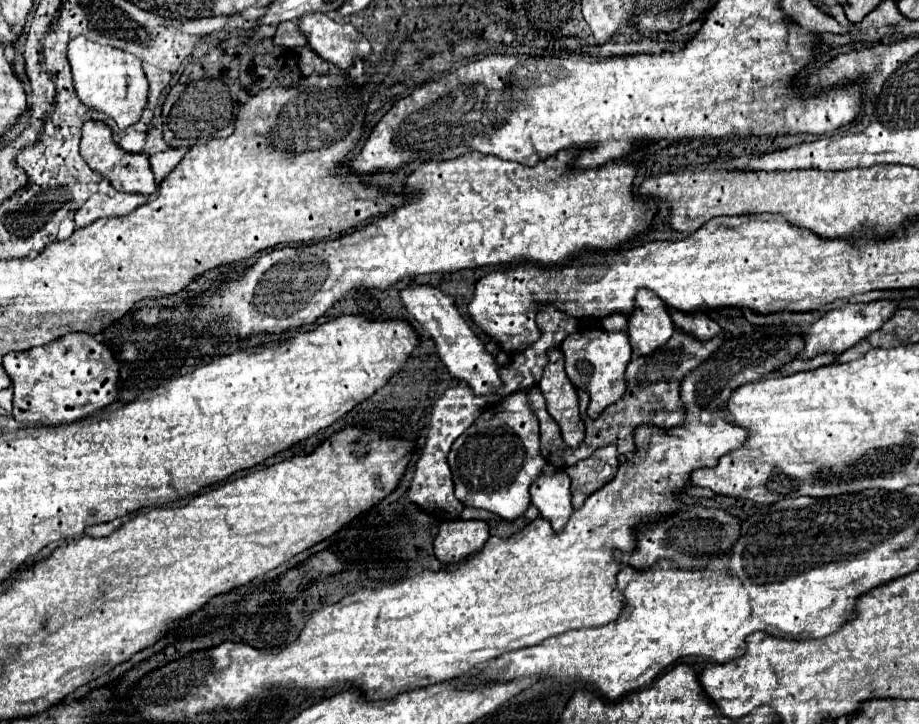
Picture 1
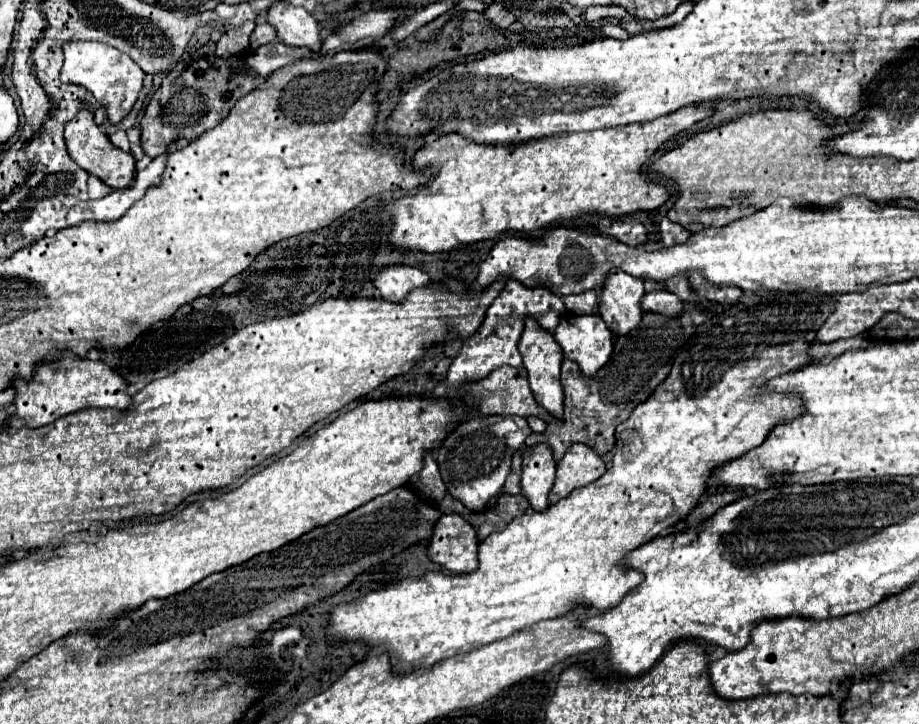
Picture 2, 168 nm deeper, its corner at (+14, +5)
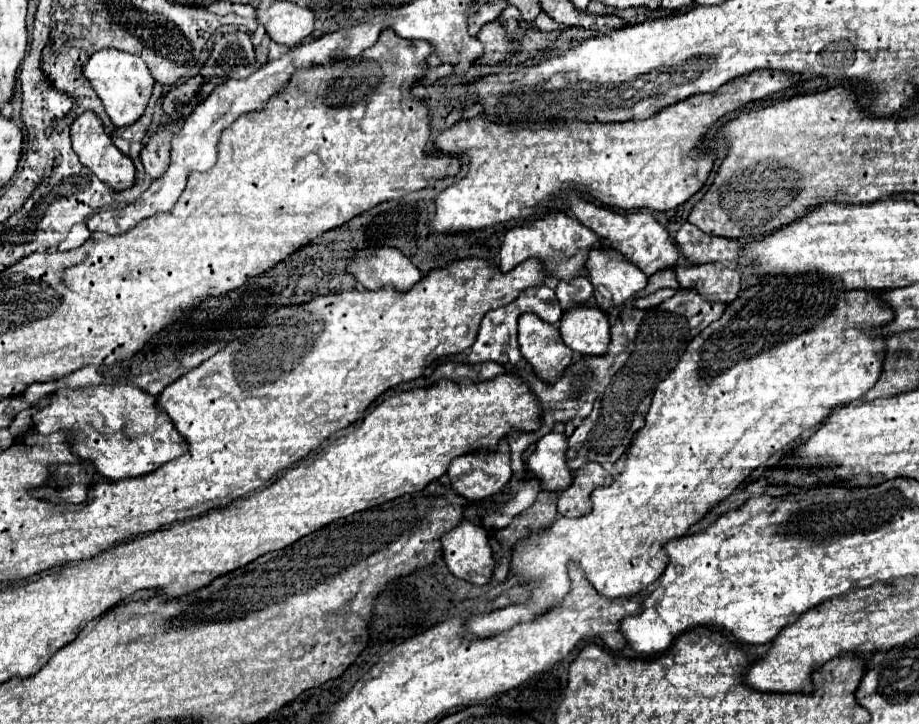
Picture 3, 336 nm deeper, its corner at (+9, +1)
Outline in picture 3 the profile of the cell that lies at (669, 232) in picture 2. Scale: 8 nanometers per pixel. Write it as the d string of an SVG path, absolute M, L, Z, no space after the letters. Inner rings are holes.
M691 223L681 225L675 233L675 243L681 255L695 265L709 261L737 261L737 247L741 245L737 239L707 235Z

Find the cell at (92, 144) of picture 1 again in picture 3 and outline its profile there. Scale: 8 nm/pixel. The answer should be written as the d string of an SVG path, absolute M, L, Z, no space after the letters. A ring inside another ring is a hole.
M87 111L87 113L83 113L75 119L75 123L71 125L71 141L73 141L73 151L77 153L79 161L87 169L91 169L105 185L109 185L115 191L123 191L123 189L133 187L133 183L135 183L135 165L133 165L133 161L113 145L111 137L105 133L105 129L101 127L95 113Z

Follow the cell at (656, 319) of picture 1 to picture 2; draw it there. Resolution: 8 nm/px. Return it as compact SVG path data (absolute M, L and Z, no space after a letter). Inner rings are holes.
M612 271L604 291L598 295L598 313L614 335L626 335L642 321L640 299L644 295L642 279L632 279L624 271Z

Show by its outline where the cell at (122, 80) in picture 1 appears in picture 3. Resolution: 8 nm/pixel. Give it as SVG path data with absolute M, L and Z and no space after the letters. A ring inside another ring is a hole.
M119 49L95 51L83 65L83 75L87 77L99 99L103 101L103 107L115 127L127 127L143 115L155 83L153 75L149 73L149 69L145 67L139 55L131 55Z

